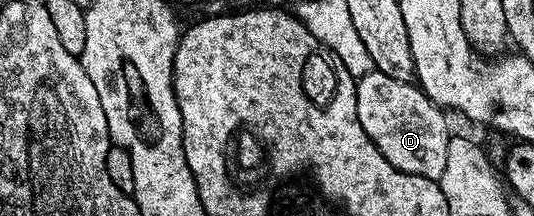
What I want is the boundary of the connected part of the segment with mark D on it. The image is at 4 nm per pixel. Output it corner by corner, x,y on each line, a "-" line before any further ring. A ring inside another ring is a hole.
374,69
357,84
357,120
363,125
363,133
395,165
395,169
419,177
440,180
447,166
447,149
451,146
446,112
425,96
416,82
395,81
387,73

